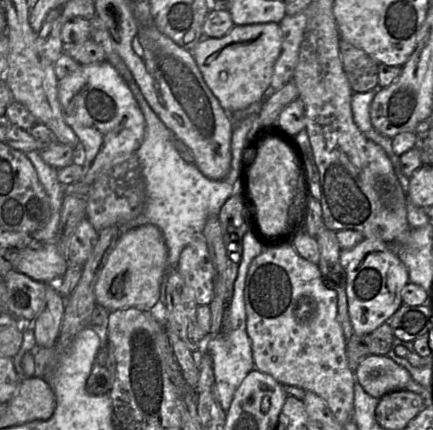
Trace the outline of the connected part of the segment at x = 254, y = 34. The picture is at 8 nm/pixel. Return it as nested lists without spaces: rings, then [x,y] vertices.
[[[277,23],[234,25],[222,37],[203,37],[192,50],[192,55],[205,83],[222,108],[233,113],[265,99],[281,46],[282,35]]]

